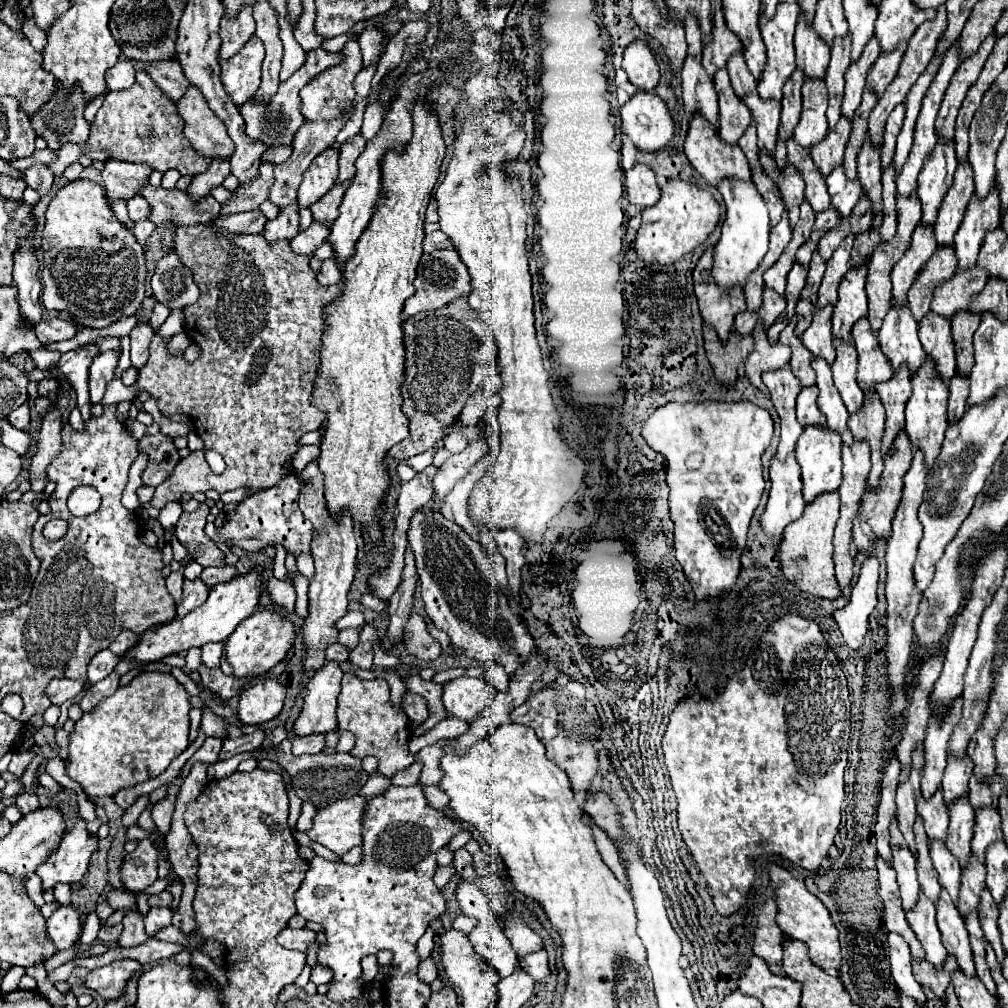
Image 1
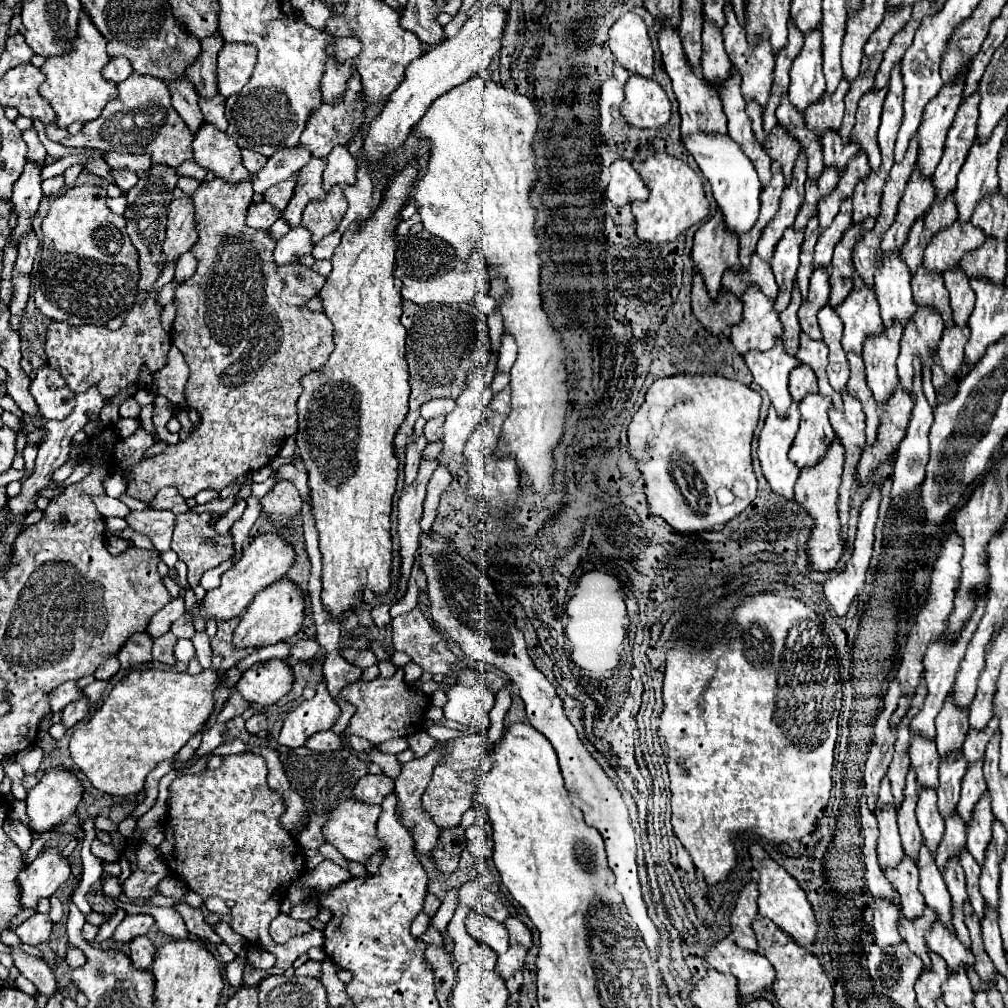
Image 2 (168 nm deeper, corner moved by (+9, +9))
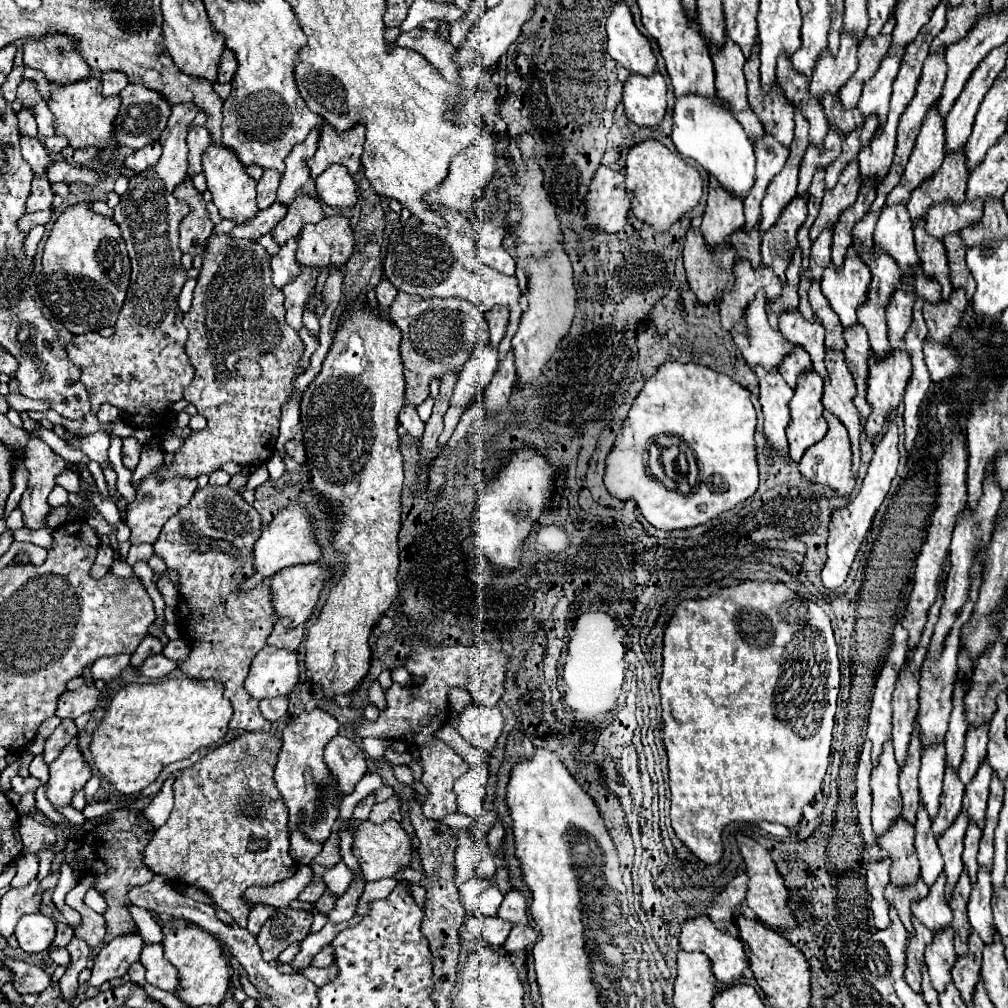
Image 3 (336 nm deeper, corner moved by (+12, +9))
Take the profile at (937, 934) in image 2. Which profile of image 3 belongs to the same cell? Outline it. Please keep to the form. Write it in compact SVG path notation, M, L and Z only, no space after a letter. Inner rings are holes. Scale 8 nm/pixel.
M942 871L934 881L934 885L930 887L928 895L924 899L912 901L912 915L916 915L934 933L940 927L950 927L950 921L952 921L952 911L944 895L944 885L946 885L946 879Z

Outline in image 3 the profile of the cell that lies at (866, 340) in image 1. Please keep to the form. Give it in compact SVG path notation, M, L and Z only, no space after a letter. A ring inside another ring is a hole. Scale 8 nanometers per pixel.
M848 247L844 257L844 267L836 269L832 263L824 269L820 285L822 293L830 301L834 313L838 313L844 327L856 323L856 309L866 299L870 269L868 265L856 257L854 247Z

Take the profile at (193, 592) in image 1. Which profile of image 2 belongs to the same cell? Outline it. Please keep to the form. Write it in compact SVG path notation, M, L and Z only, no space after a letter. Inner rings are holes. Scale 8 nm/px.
M175 597L169 605L165 605L163 609L159 609L159 611L153 615L153 619L151 619L149 627L147 627L147 633L149 633L153 639L159 637L159 635L163 635L163 633L167 633L169 627L171 627L171 623L173 623L175 619L179 619L183 613L185 613L185 599L183 599L183 597Z

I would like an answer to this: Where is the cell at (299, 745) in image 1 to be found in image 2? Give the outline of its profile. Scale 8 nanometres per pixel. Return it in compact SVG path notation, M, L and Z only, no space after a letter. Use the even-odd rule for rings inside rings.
M319 731L315 735L311 735L305 741L305 747L313 749L313 751L335 751L335 749L343 749L345 743L339 735L335 735L333 731Z

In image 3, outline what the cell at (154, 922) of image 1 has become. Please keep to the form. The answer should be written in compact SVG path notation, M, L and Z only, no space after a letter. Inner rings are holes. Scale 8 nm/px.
M126 935L116 937L108 945L100 949L100 953L94 957L92 965L92 987L102 987L106 981L114 977L124 977L132 963L140 961L140 949L144 947L140 935Z

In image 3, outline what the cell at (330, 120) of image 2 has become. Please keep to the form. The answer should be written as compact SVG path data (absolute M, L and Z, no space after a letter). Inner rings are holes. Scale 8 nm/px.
M330 125L324 127L324 135L320 137L320 147L316 155L308 161L310 177L316 179L334 163L344 165L350 175L356 175L362 169L360 163L362 143L364 143L362 127L352 127L352 131L346 131L346 135L340 135Z

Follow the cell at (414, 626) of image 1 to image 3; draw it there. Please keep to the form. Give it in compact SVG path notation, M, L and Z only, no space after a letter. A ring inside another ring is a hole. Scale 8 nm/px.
M414 637L412 647L414 655L408 659L406 669L412 675L422 677L424 683L410 687L400 687L398 683L392 683L392 687L386 691L386 711L380 713L376 723L364 719L358 733L360 737L384 735L388 739L400 739L422 749L422 759L418 761L418 765L422 765L424 769L422 785L430 791L430 795L426 797L426 805L422 805L422 813L428 819L438 821L448 813L456 813L456 795L452 791L452 785L468 771L468 763L450 745L436 737L440 727L449 719L448 693L458 685L458 667L450 667L450 647L428 647L422 637Z

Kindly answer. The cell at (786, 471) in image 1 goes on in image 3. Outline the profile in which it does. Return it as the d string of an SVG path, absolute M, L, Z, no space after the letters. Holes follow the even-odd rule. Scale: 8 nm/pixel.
M756 365L754 373L758 377L758 387L760 387L758 397L764 413L764 433L776 449L782 449L786 453L788 451L786 427L790 419L788 399L792 397L794 389L782 379L778 369L764 369Z

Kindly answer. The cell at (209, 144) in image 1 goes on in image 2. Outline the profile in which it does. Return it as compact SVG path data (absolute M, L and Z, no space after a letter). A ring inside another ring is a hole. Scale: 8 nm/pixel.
M203 123L193 135L193 157L195 161L213 171L217 177L227 179L229 183L251 179L251 173L241 163L241 151L237 143L227 135L217 131L211 123Z

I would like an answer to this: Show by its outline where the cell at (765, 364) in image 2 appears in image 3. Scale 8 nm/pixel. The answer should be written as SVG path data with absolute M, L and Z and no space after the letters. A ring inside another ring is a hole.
M762 289L756 293L754 301L748 303L742 317L748 333L744 335L740 331L732 331L732 337L740 347L746 363L750 367L754 367L756 363L768 369L778 367L784 355L788 355L788 351L792 349L792 343L768 323L766 297Z

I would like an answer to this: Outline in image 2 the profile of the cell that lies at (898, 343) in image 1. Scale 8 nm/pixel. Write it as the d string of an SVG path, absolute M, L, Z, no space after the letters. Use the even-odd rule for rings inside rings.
M899 255L883 257L883 269L875 273L875 297L881 307L885 327L895 321L905 325L913 319L917 307L911 297L911 273Z

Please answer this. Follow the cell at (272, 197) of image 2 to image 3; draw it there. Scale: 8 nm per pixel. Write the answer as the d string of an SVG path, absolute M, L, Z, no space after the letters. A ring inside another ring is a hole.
M322 125L314 127L308 133L308 137L300 145L296 145L292 149L292 153L284 159L286 171L284 171L280 189L278 189L278 201L280 203L288 205L294 199L296 189L300 189L310 179L310 171L308 171L306 161L316 153L316 145L320 141L320 129L322 129Z

